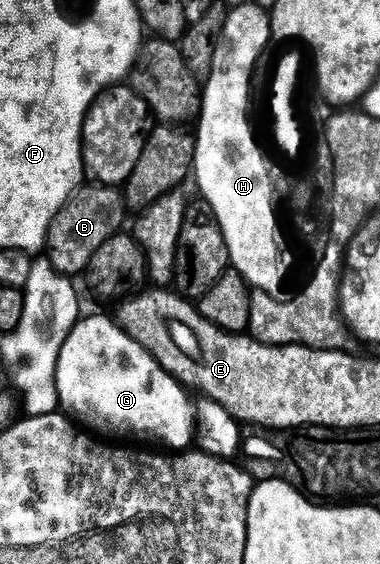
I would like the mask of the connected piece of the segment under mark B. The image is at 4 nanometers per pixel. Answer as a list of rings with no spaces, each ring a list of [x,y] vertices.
[[[87,187],[71,196],[70,201],[50,223],[50,232],[46,236],[45,251],[51,266],[65,277],[74,278],[77,272],[82,274],[89,269],[96,250],[100,250],[104,242],[114,240],[121,233],[118,231],[126,220],[126,212],[128,213],[128,205],[119,189],[117,192],[114,188],[90,187],[94,188]]]

